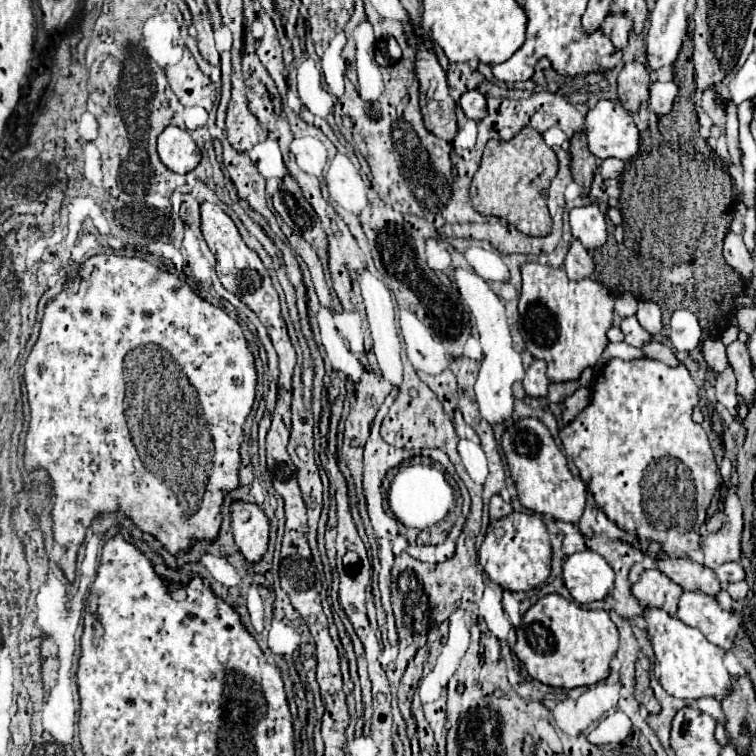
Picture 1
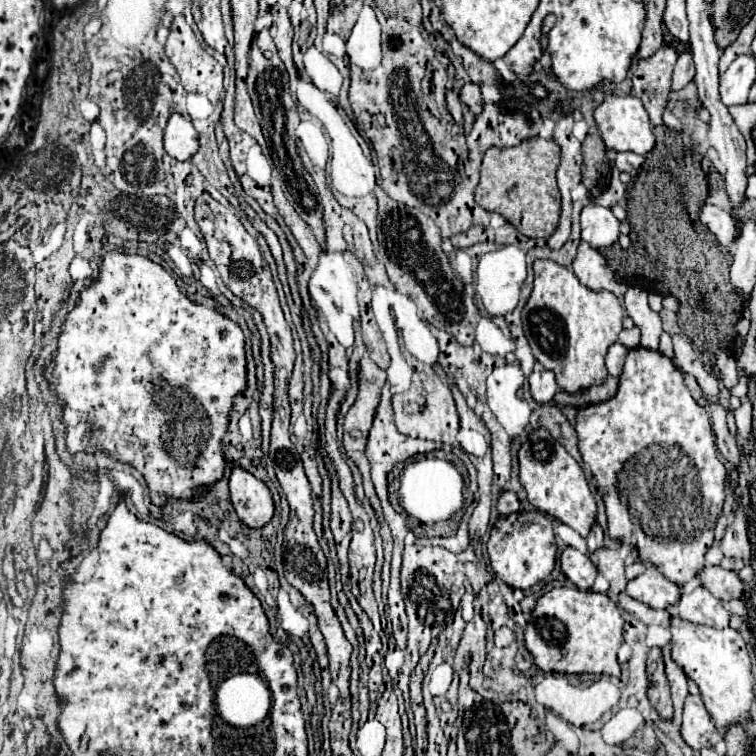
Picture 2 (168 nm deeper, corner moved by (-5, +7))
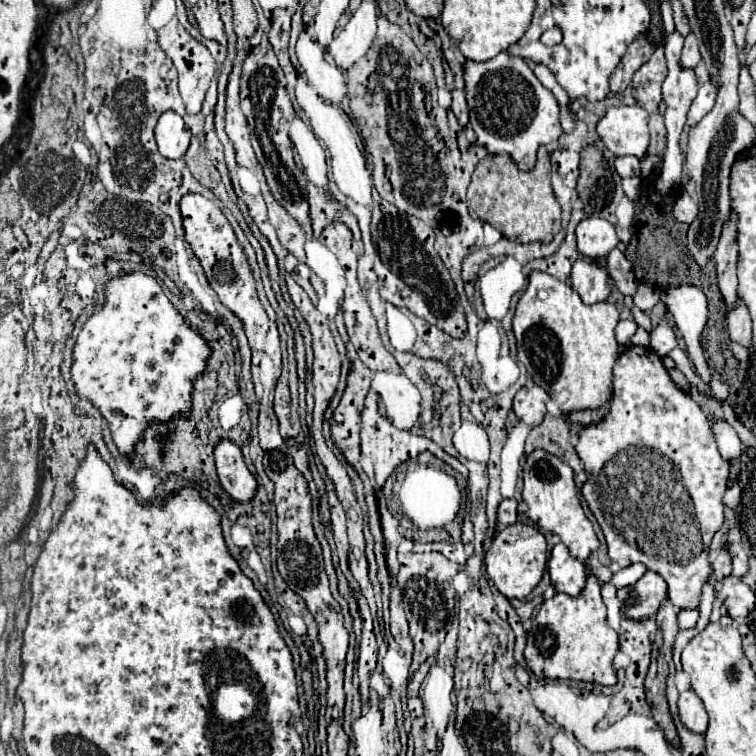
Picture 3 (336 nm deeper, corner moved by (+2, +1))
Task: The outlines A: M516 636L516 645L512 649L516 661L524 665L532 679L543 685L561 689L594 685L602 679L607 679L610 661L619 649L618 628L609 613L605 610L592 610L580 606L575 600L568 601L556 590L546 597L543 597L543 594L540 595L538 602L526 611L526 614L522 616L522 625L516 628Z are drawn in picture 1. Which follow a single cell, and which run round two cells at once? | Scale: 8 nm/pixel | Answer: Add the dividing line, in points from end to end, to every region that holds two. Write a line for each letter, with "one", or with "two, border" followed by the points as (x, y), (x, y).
A: one

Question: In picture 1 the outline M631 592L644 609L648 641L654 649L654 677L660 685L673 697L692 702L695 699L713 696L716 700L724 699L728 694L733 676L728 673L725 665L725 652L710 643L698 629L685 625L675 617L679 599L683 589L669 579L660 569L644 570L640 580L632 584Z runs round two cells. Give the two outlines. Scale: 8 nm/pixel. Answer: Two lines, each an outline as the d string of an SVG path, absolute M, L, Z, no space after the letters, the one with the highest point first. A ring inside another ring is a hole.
M654 568L644 570L640 580L632 584L631 592L639 601L641 608L659 608L666 611L670 617L675 617L683 589L660 569Z
M649 607L644 609L648 641L654 649L654 677L660 685L673 697L692 702L695 699L713 696L716 700L724 699L728 694L733 676L728 673L725 665L725 652L710 643L698 629L685 625L676 617L670 617L666 611Z

